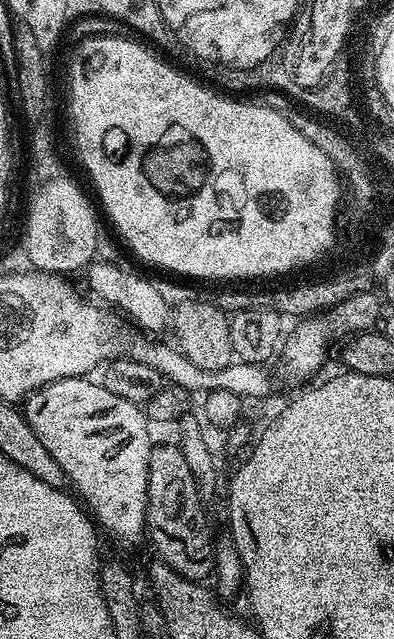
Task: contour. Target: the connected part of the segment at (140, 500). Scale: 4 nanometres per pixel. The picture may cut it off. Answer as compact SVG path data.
M88 376L54 380L29 394L22 411L30 428L42 440L42 445L64 470L71 487L73 484L76 488L75 493L83 500L99 529L124 542L136 542L145 537L148 521L148 469L154 445L148 431L150 422L141 407L130 400L122 400L122 396L114 396L114 392L107 390L99 381L92 380Z

